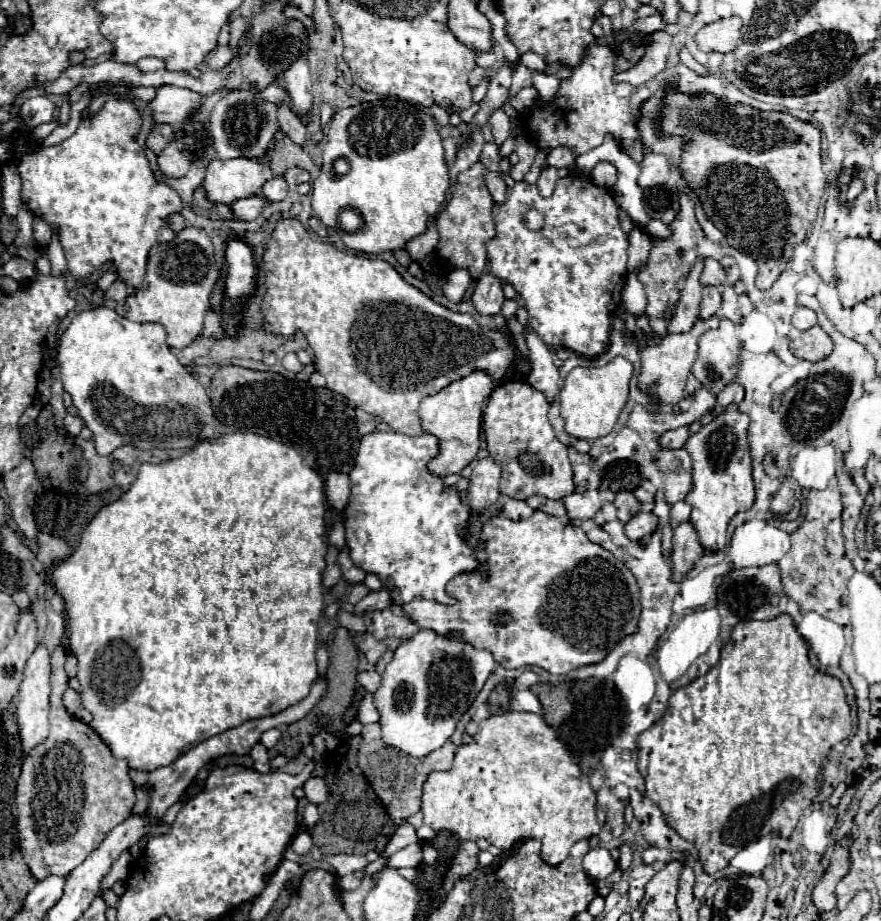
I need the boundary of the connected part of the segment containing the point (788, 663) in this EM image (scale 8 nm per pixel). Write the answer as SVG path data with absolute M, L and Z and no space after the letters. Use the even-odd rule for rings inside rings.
M779 614L767 622L739 622L731 632L731 640L721 650L715 672L717 676L695 678L691 684L675 690L665 716L637 738L639 760L647 754L647 794L663 808L667 824L695 844L707 874L723 870L741 848L759 840L765 832L791 838L801 814L821 790L823 760L833 744L849 738L853 732L851 708L841 682L835 676L819 672L809 662L807 642L797 632L789 614ZM787 796L793 802L791 830L763 830L771 810Z

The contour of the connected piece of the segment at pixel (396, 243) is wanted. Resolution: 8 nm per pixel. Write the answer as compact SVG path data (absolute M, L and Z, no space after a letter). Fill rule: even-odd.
M379 100L353 108L343 108L333 114L331 130L327 136L327 144L323 150L323 166L321 174L313 184L313 212L321 222L339 232L343 244L355 252L381 254L387 250L397 250L407 244L409 238L415 238L425 232L427 222L433 214L439 212L445 192L449 188L449 170L443 154L441 136L437 134L435 122L423 114L421 106L401 102L401 100ZM337 158L345 158L349 162L349 172L345 176L337 176L333 172L333 162ZM343 208L355 208L363 216L363 228L357 232L343 232L339 228L339 212Z

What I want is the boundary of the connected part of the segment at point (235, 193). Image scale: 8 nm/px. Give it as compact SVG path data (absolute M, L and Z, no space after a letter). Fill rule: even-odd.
M217 158L207 166L203 188L211 202L231 204L259 194L263 184L271 178L273 174L269 164L263 164L257 158Z

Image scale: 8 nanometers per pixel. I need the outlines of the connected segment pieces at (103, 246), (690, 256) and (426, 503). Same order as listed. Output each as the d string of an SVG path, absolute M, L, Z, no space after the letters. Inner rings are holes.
M109 100L97 114L83 118L75 134L57 146L43 146L27 132L15 132L11 136L13 162L17 164L17 172L23 182L21 200L35 216L45 220L53 230L57 228L59 242L65 250L69 276L73 280L85 282L105 262L111 262L117 278L131 286L129 294L137 294L139 290L149 288L145 278L147 256L153 246L171 242L175 238L177 232L171 230L167 218L181 212L183 208L179 194L155 178L145 150L137 142L139 130L141 112L135 108L135 104L127 100Z
M681 194L679 202L681 202L681 210L679 210L677 218L669 224L669 228L673 230L673 236L667 240L653 240L653 248L651 248L651 256L647 260L647 268L643 272L639 272L639 280L645 286L647 300L649 300L647 318L651 322L651 328L659 334L659 338L663 338L667 334L667 326L669 326L669 322L663 318L667 304L679 300L677 282L685 278L685 272L691 270L691 266L701 256L701 252L705 250L705 244L707 244L703 228L699 226L697 218L695 218L693 200L687 194Z
M375 430L361 438L355 466L349 472L351 496L343 510L349 556L357 568L381 578L383 588L391 592L393 606L403 606L417 598L435 600L439 604L455 604L457 600L447 594L447 582L463 572L481 570L481 562L475 552L485 548L485 540L479 540L477 546L471 546L469 540L481 532L483 522L461 502L457 486L445 486L441 476L429 472L427 464L439 454L439 450L439 440L433 434L405 436Z

